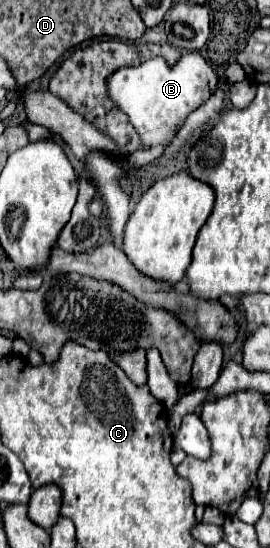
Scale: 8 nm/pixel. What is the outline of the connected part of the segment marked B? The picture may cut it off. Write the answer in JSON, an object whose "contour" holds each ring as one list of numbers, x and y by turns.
{"contour":[[182,54,174,64,168,64,164,56,154,56,140,66,124,66,112,72,106,80,108,98,128,116,130,124,136,128,142,148,150,150,154,146,168,146,176,132,184,126,190,112,200,108,216,90,218,74,212,66,198,54]]}

